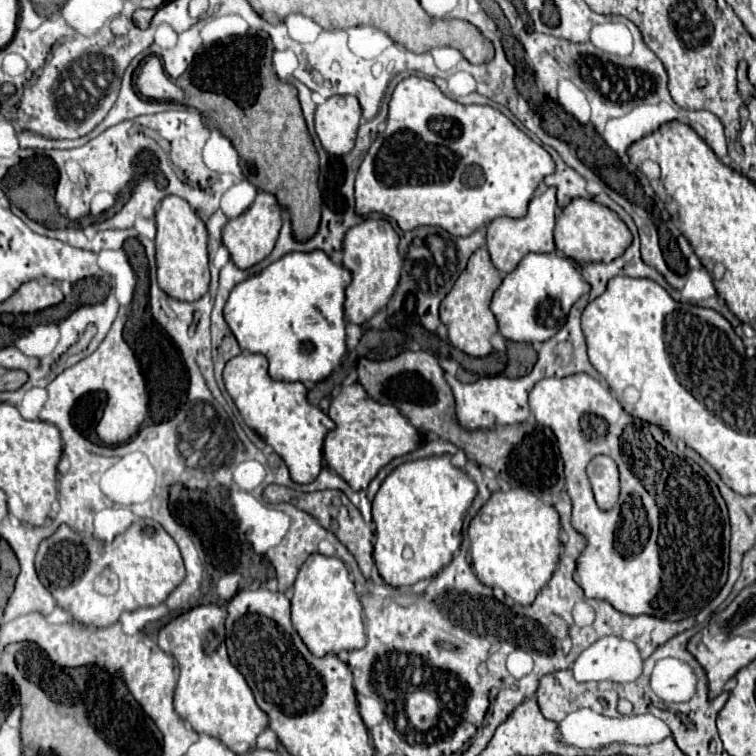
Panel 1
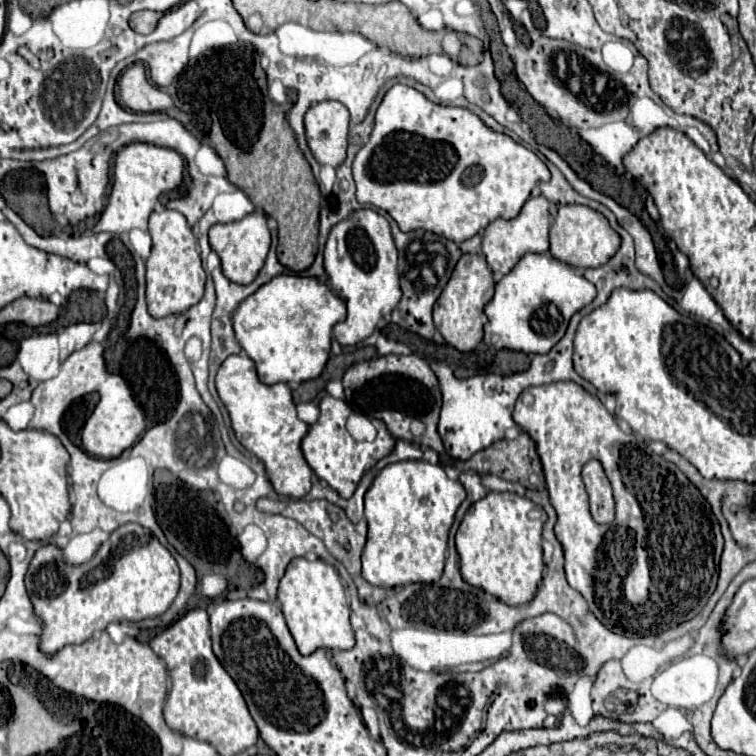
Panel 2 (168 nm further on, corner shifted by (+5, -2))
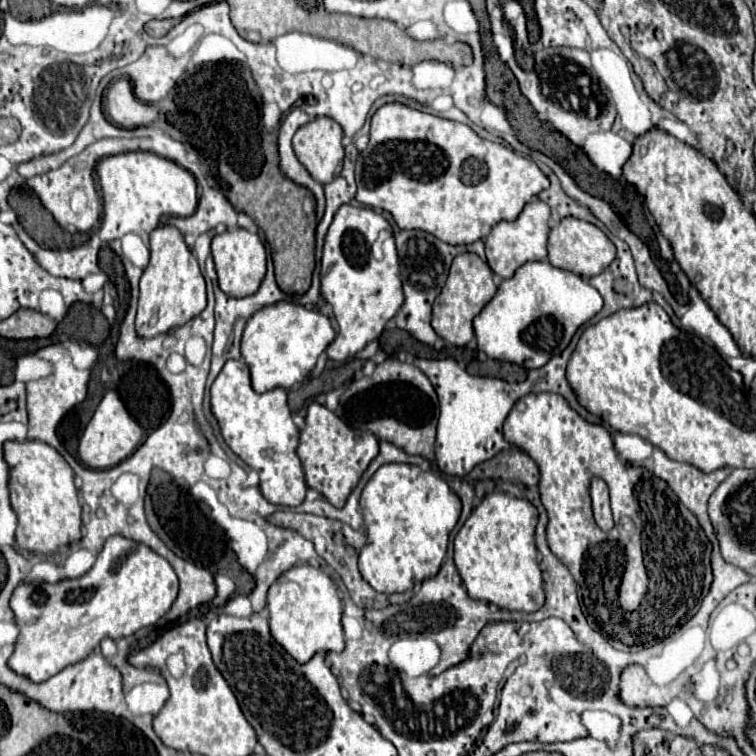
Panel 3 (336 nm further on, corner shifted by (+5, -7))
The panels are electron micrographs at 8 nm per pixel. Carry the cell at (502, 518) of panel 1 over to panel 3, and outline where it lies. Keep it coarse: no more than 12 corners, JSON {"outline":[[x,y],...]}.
{"outline":[[489,493],[455,537],[471,599],[545,601],[537,509]]}

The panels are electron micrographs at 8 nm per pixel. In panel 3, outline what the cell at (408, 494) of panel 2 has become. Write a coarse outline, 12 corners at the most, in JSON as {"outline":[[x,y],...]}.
{"outline":[[389,463],[367,481],[359,571],[375,591],[441,569],[461,501]]}

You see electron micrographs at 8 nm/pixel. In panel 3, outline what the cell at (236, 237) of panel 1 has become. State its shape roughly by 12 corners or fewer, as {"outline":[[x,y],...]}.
{"outline":[[247,229],[215,235],[211,255],[225,295],[253,295],[265,245]]}

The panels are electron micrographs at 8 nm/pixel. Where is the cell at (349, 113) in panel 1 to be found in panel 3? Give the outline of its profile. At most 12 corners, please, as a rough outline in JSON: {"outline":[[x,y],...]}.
{"outline":[[329,117],[293,137],[299,163],[321,185],[343,169],[343,131]]}

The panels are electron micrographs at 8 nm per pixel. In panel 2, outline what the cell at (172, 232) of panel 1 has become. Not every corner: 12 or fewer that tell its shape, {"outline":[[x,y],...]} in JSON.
{"outline":[[149,216],[149,314],[181,314],[206,274],[187,218]]}

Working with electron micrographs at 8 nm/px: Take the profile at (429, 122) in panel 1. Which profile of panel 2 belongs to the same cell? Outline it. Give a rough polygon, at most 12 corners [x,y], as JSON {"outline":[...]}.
{"outline":[[395,84],[357,202],[463,242],[551,174],[471,110]]}

